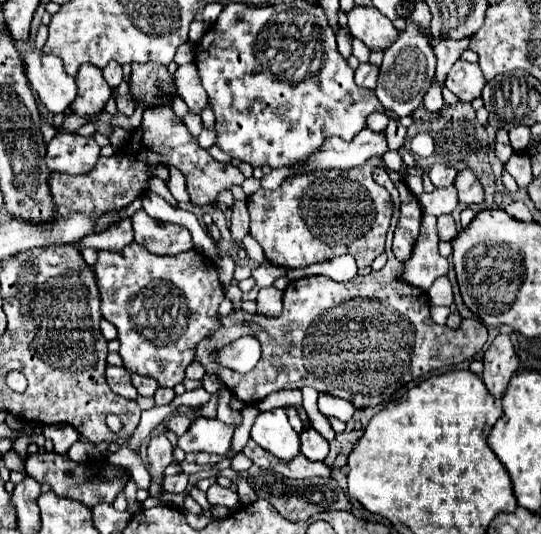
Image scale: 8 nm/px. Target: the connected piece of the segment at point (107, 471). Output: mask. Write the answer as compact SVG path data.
M38 452L27 458L27 470L29 476L33 476L39 484L49 484L51 490L57 496L77 500L85 504L87 508L97 506L99 502L113 504L115 498L125 490L127 482L131 480L129 472L121 466L115 466L107 460L93 460L93 462L73 462L65 454L55 454L55 452Z

